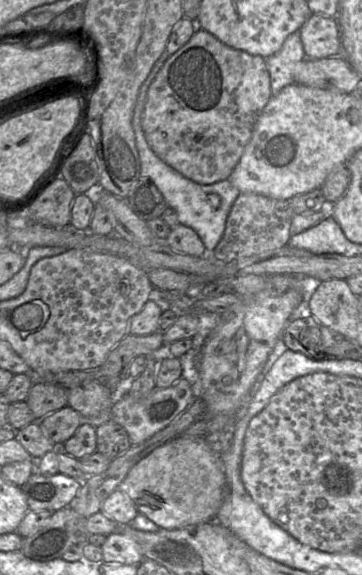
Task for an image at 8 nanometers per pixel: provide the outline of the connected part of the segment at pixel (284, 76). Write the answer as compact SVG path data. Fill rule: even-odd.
M300 30L290 34L278 52L264 59L267 62L274 96L295 82L295 71L306 59Z

